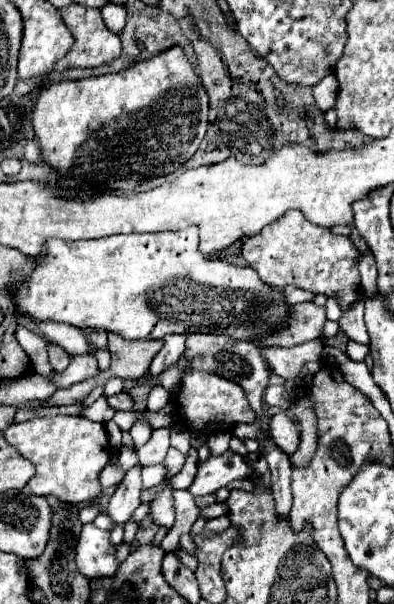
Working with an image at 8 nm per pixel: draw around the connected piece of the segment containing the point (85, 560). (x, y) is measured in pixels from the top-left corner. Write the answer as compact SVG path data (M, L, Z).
M84 525L76 545L76 567L84 577L112 577L118 569L116 549L110 545L110 531Z

